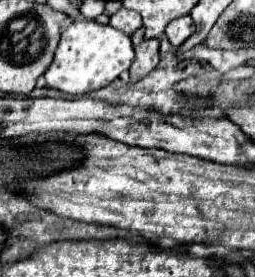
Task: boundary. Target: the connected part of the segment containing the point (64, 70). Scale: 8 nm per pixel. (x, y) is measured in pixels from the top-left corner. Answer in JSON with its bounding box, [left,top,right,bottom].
[45,21,135,95]

